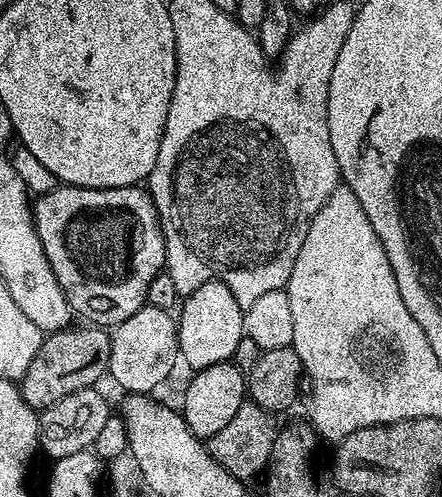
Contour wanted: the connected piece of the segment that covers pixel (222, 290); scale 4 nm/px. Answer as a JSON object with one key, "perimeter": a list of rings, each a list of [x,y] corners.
{"perimeter":[[[210,281],[202,284],[197,291],[193,292],[182,302],[181,315],[178,314],[177,324],[179,327],[179,354],[182,362],[186,363],[193,371],[198,371],[214,365],[215,363],[232,360],[235,356],[237,345],[244,334],[244,310],[237,303],[236,297],[223,281]]]}

